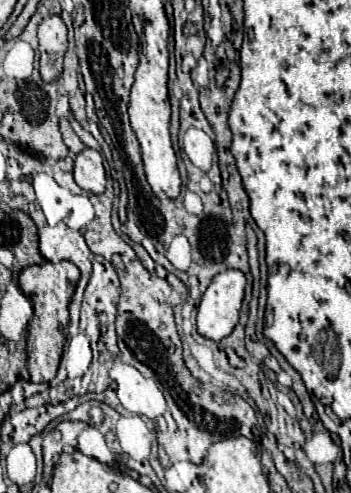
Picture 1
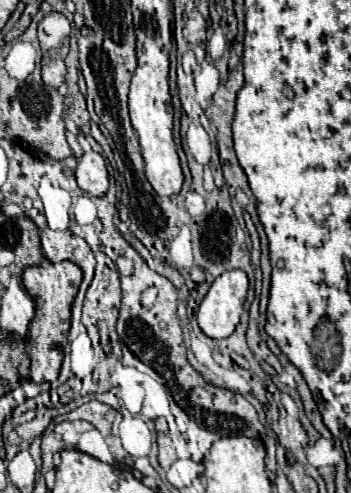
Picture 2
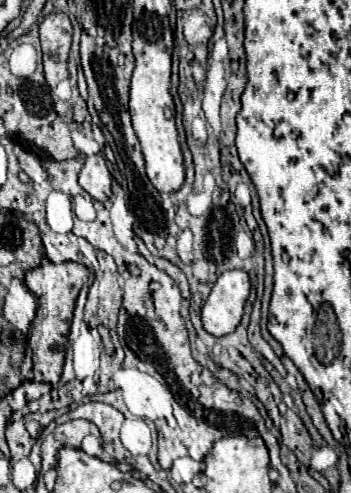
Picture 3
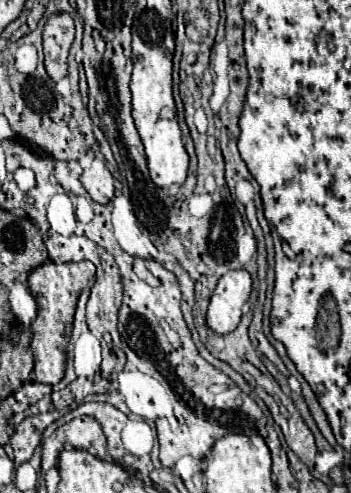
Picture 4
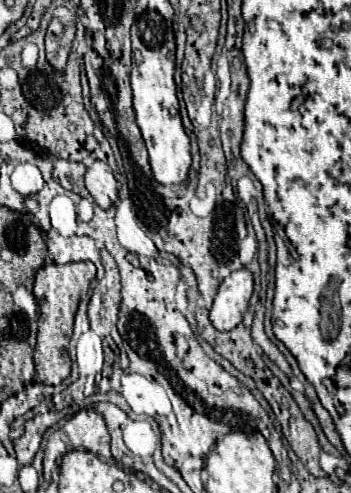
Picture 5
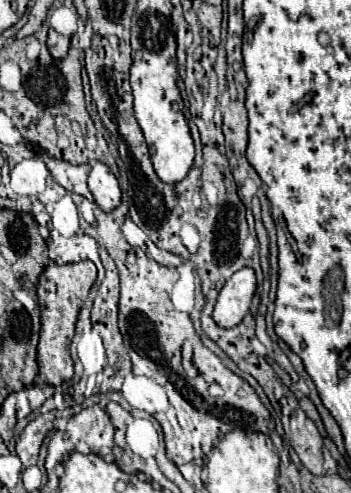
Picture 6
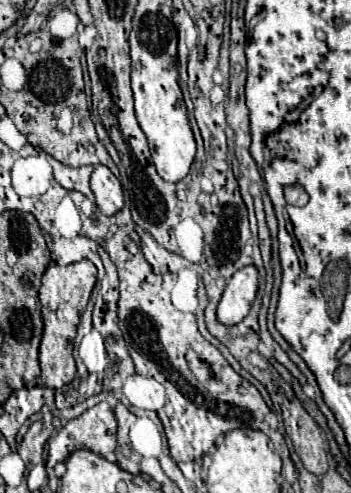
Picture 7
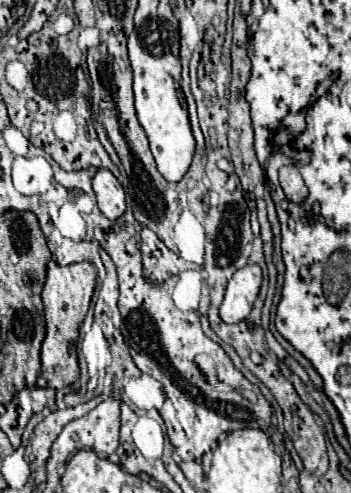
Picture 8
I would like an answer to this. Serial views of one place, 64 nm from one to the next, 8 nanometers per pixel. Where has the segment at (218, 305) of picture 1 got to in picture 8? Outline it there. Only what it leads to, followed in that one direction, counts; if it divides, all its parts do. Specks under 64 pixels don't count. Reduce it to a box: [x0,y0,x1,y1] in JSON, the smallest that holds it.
[220,264,262,324]

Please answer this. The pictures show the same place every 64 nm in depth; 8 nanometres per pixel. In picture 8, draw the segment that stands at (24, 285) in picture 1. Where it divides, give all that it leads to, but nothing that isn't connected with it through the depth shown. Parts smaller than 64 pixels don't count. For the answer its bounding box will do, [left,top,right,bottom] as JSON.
[40,262,96,390]

